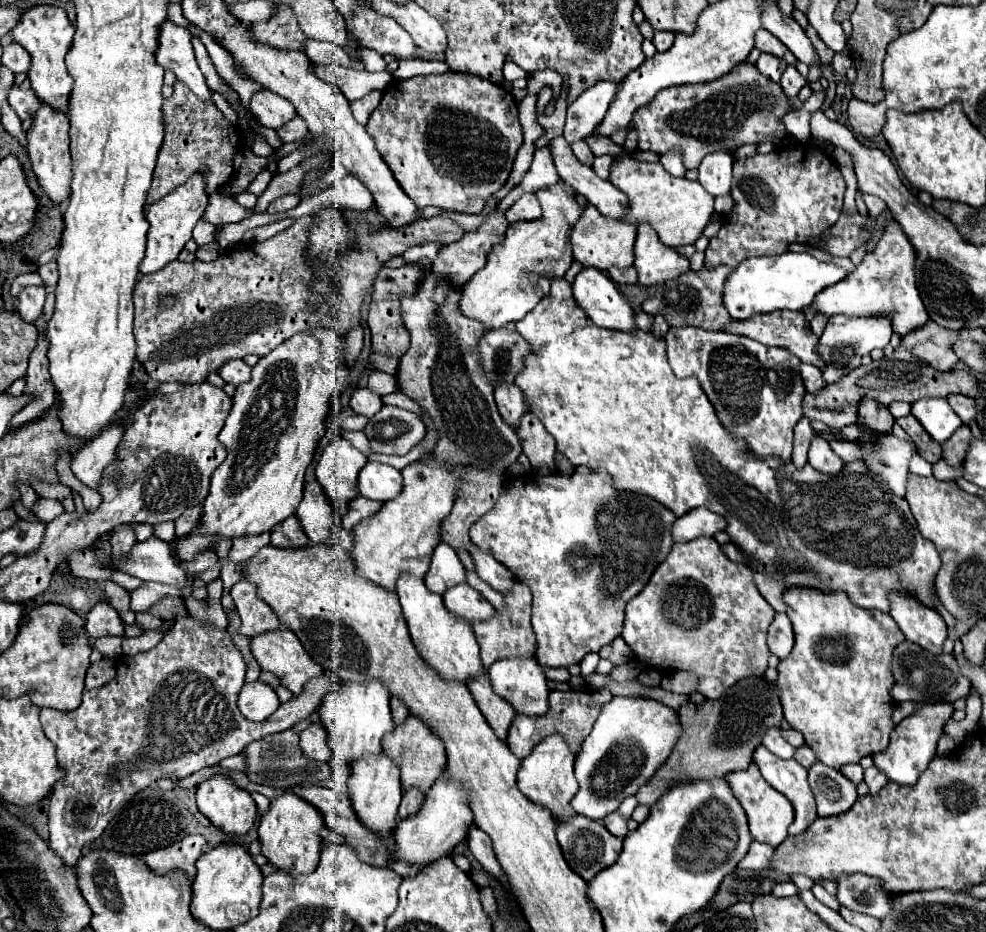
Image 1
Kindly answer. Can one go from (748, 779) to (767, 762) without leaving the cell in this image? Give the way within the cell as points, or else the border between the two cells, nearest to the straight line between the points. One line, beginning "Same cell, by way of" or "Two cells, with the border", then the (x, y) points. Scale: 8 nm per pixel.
Two cells, with the border (752, 763), (757, 764), (764, 780), (772, 788), (786, 796), (793, 805), (795, 819), (789, 826), (788, 835)

